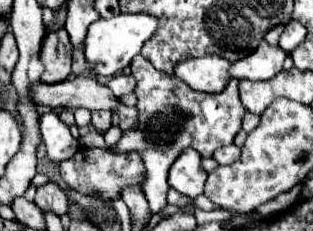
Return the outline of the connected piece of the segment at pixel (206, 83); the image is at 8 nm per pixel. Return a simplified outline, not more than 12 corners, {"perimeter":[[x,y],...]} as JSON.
{"perimeter":[[185,58],[175,76],[197,92],[223,92],[231,62]]}

